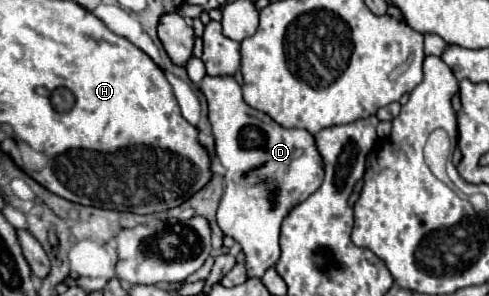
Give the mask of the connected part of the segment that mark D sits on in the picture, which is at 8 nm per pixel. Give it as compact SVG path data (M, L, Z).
M205 76L199 88L207 98L217 158L227 168L217 224L225 236L241 244L247 276L261 278L279 258L283 218L321 186L323 158L311 132L283 128L271 116L247 106L241 86L231 76Z

